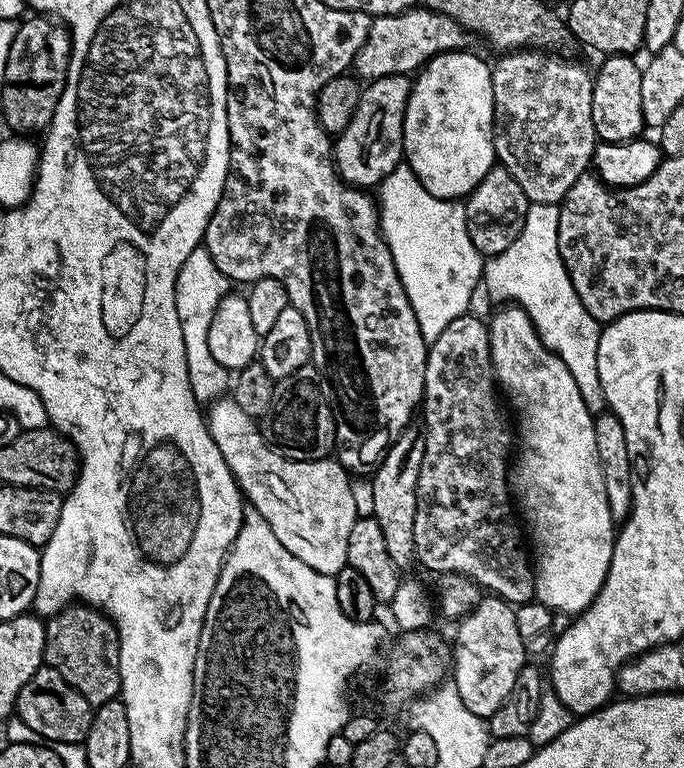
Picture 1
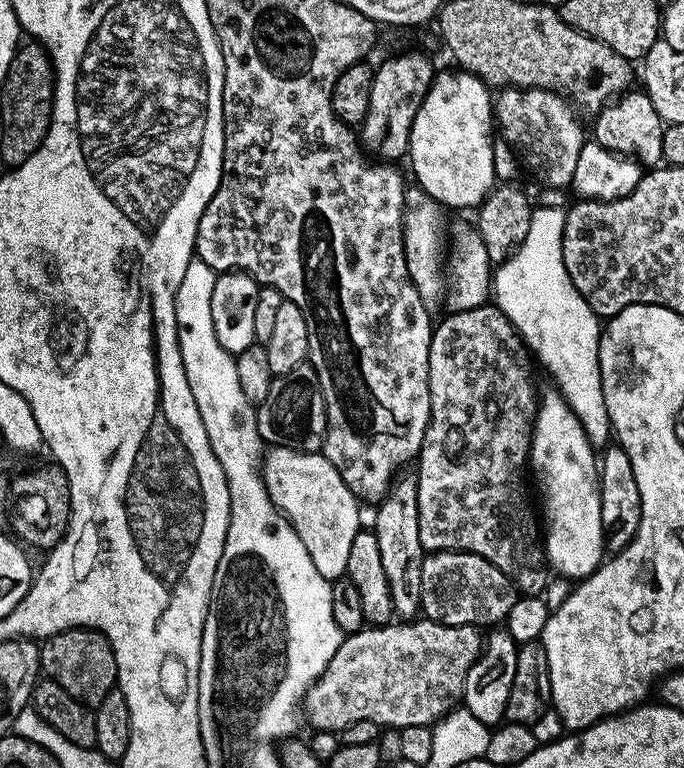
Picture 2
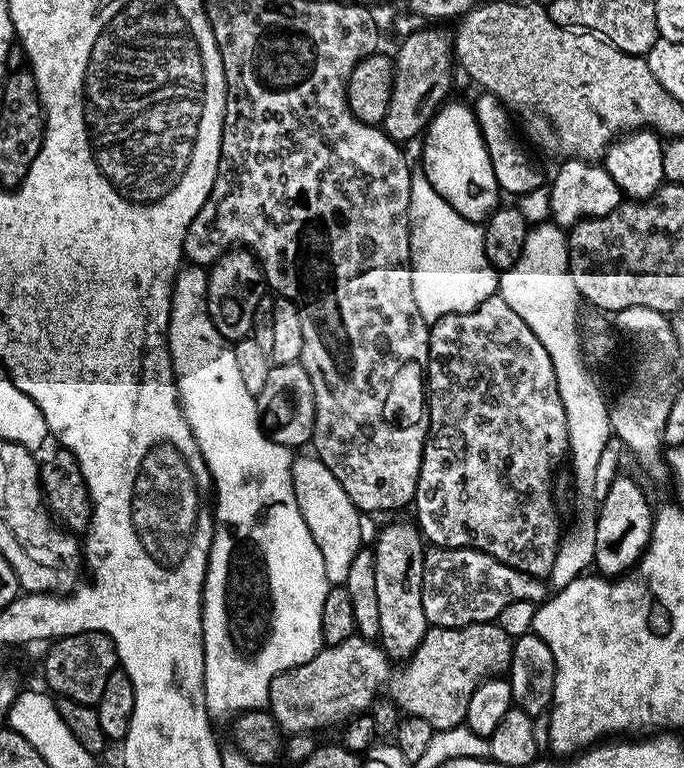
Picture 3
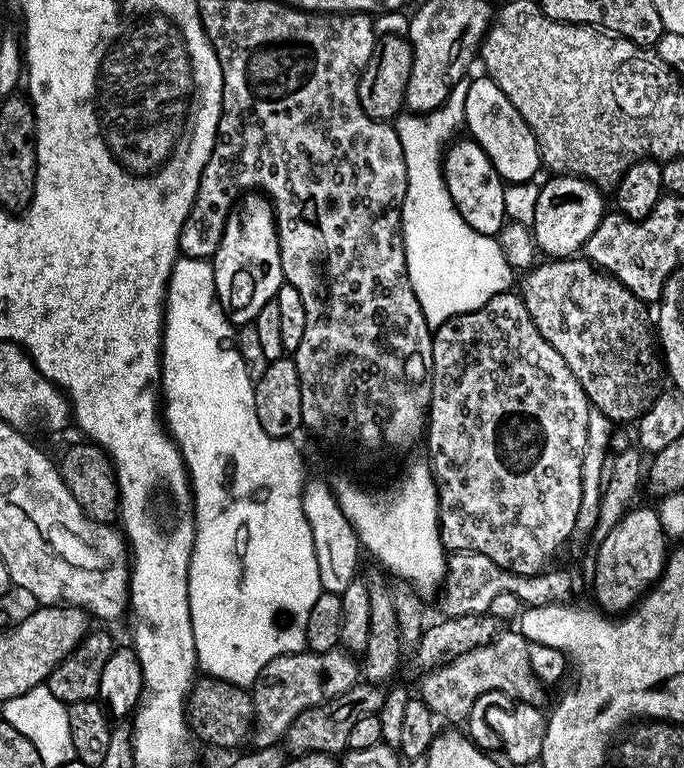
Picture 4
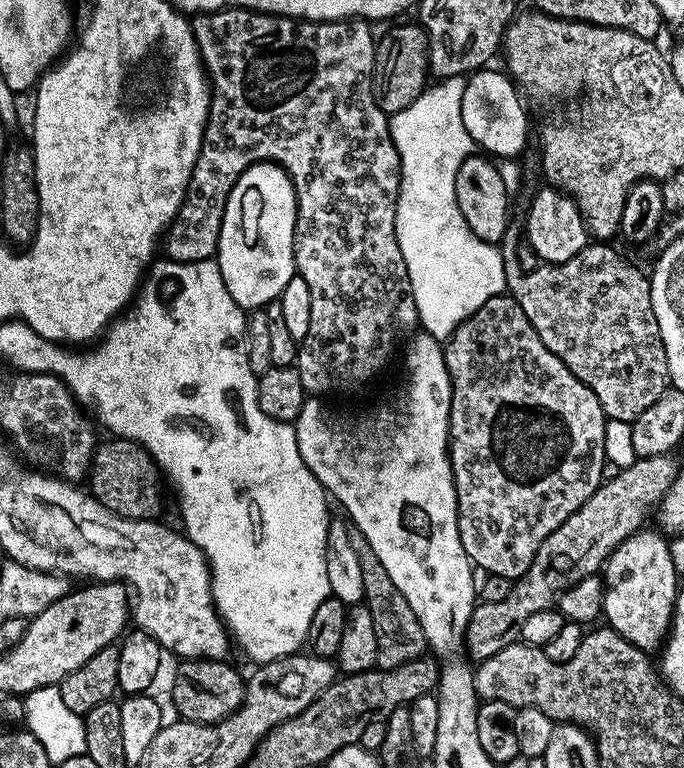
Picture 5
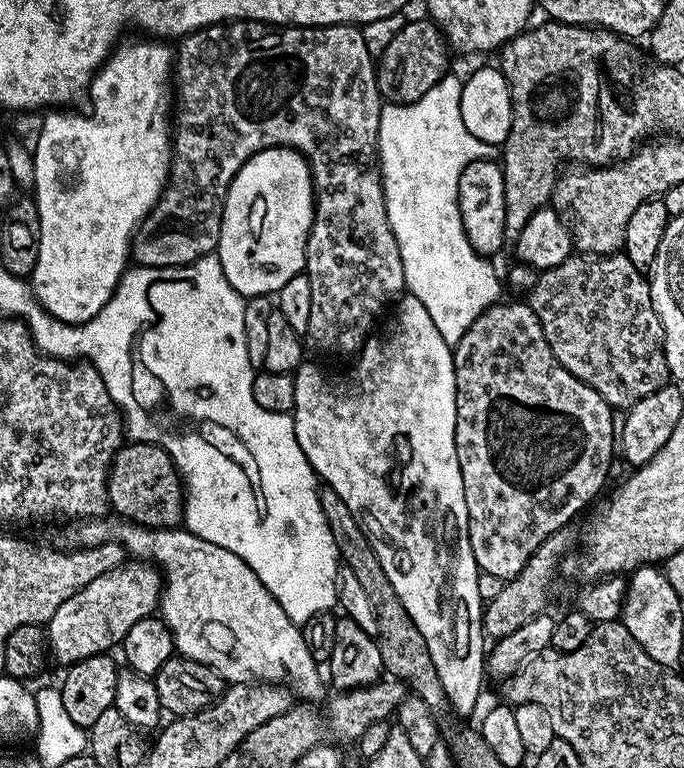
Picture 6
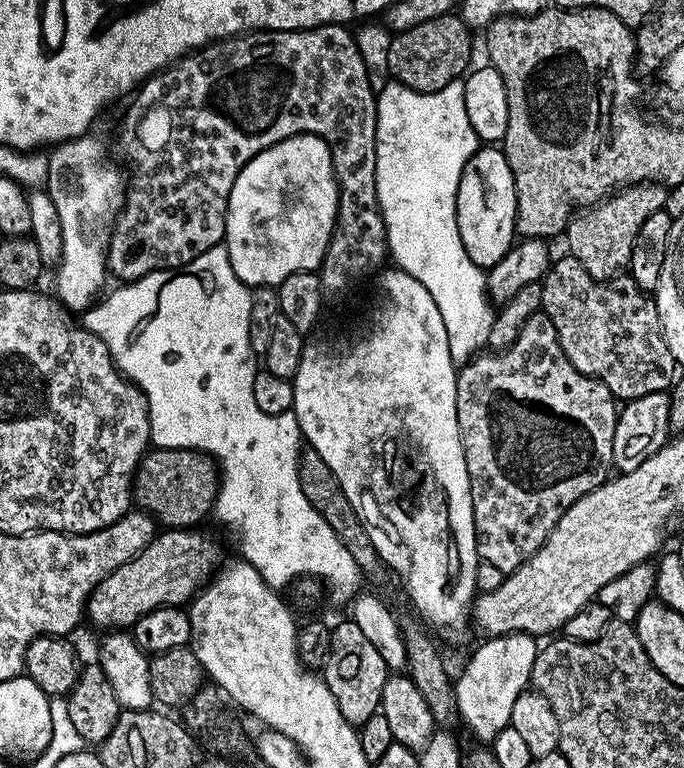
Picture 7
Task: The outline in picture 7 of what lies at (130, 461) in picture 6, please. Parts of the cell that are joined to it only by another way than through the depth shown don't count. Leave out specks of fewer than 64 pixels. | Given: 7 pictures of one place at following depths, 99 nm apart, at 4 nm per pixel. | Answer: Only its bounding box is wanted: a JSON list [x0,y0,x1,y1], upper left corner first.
[132,447,220,529]

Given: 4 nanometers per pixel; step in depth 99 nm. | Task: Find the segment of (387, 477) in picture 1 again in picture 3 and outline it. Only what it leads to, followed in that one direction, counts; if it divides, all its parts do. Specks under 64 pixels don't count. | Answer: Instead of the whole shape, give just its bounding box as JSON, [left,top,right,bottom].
[374,523,428,662]

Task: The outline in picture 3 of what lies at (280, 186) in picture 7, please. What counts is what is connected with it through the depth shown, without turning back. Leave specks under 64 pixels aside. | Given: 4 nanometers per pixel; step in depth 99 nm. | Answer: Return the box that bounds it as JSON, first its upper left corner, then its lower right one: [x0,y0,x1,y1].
[208,250,266,342]

